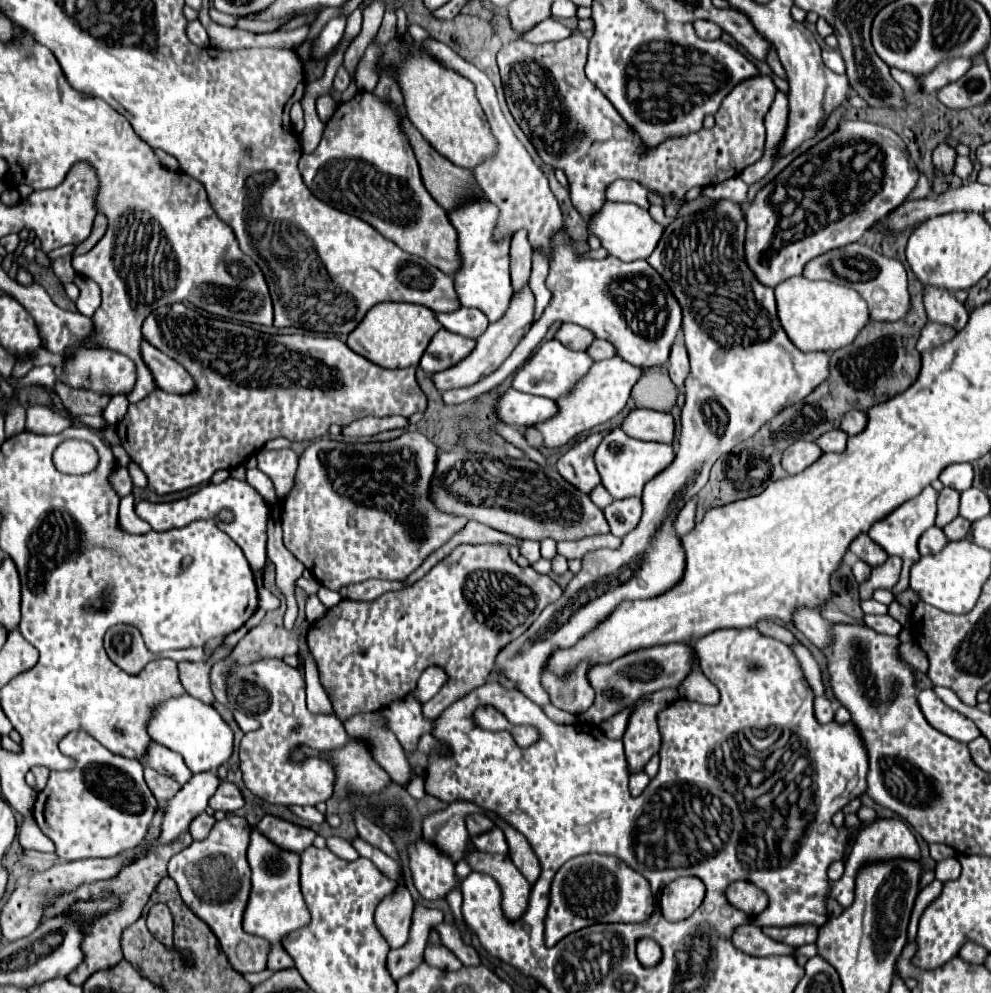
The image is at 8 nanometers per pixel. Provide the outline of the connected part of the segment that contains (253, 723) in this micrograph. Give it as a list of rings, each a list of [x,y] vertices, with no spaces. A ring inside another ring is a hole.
[[[234,712],[234,718],[236,718],[238,726],[242,728],[242,732],[250,732],[250,730],[256,730],[260,726],[258,720],[254,720],[254,718],[250,718],[250,716],[242,714],[242,712]]]

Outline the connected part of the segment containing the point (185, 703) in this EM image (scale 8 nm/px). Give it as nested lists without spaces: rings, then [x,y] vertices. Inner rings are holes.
[[[188,694],[164,702],[150,720],[148,734],[154,742],[182,754],[192,772],[216,772],[230,760],[234,752],[234,732],[218,714],[218,710]]]

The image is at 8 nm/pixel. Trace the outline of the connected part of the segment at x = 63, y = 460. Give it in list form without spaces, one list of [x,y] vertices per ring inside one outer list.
[[[67,440],[54,451],[53,462],[64,474],[81,475],[98,464],[98,454],[88,442]]]

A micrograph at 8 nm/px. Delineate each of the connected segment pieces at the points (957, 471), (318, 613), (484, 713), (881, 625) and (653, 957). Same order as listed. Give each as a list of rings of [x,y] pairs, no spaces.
[[[952,464],[940,474],[940,480],[944,486],[950,486],[958,492],[964,492],[972,486],[974,480],[974,468],[972,464]]]
[[[316,594],[308,596],[308,600],[306,600],[306,618],[308,618],[308,622],[320,620],[324,614],[326,614],[326,608],[320,604],[318,596]]]
[[[478,706],[474,710],[474,724],[484,728],[484,730],[506,730],[510,726],[510,722],[506,720],[506,716],[502,716],[502,712],[490,708],[490,706]]]
[[[884,614],[884,616],[864,616],[866,626],[870,626],[872,630],[876,630],[878,634],[888,634],[888,636],[898,636],[902,626],[900,622],[896,622],[892,616]]]
[[[642,938],[638,942],[638,960],[642,966],[656,966],[660,958],[662,958],[662,950],[654,940]]]

